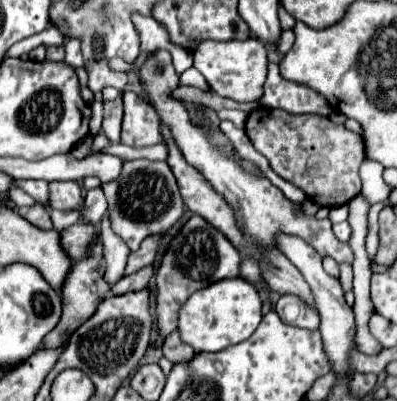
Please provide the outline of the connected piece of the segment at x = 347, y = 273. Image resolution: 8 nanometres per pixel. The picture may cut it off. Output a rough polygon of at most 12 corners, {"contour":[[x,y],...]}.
{"contour":[[340,264],[340,284],[344,293],[352,290],[353,270]]}

